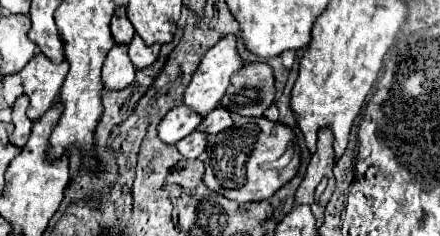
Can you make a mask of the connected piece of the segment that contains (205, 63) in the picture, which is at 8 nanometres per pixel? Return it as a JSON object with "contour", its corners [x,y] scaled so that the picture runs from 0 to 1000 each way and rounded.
{"contour":[[[530,144],[507,153],[507,161],[461,237],[452,288],[448,288],[443,314],[439,314],[434,356],[430,356],[425,381],[420,381],[416,441],[425,441],[430,458],[439,458],[443,475],[452,475],[452,483],[461,483],[461,492],[475,483],[484,458],[498,449],[502,415],[511,407],[511,390],[516,390],[516,373],[520,373],[520,356],[525,356],[525,322],[530,322],[539,297],[548,297],[552,271],[557,271],[557,263],[552,263],[552,246],[548,246],[548,229],[539,220],[539,153],[530,153]]]}

